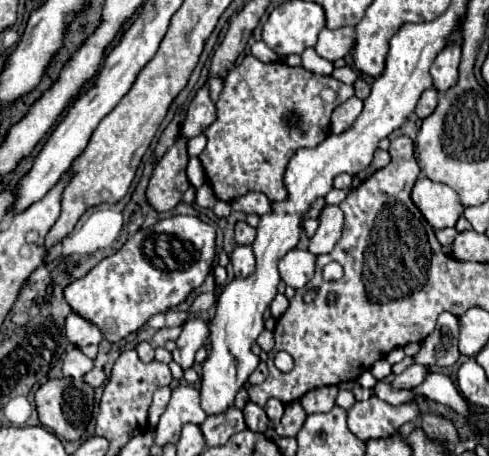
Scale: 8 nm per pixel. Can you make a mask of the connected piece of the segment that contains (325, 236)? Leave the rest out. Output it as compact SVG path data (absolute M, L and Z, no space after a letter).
M329 206L321 212L321 224L317 232L309 238L309 252L319 256L319 254L329 254L337 240L341 238L341 228L343 228L343 212L339 206Z

